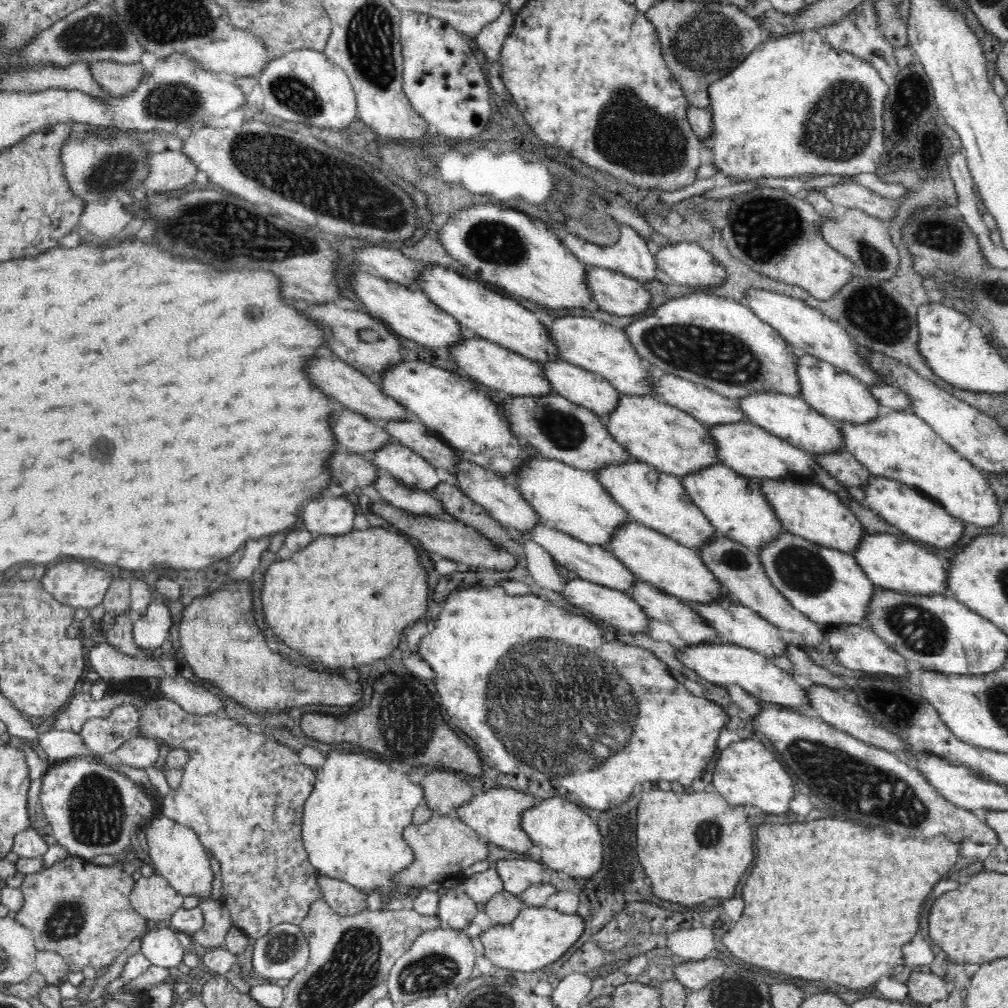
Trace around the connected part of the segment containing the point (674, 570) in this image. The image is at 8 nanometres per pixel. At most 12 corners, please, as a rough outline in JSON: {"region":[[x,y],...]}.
{"region":[[624,523],[606,548],[639,580],[692,604],[728,594],[696,548]]}

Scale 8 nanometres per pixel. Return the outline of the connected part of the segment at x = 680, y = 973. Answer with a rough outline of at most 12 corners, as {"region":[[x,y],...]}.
{"region":[[708,956],[673,966],[671,977],[689,991],[702,990],[728,970]]}

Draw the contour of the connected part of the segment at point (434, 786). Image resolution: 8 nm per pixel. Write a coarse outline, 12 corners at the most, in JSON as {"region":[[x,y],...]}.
{"region":[[436,768],[420,782],[434,814],[475,795],[457,772]]}

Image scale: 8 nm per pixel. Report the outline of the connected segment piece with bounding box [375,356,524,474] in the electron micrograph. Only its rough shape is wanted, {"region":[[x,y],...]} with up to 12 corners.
{"region":[[414,360],[375,380],[460,460],[512,474],[520,442],[483,387]]}

